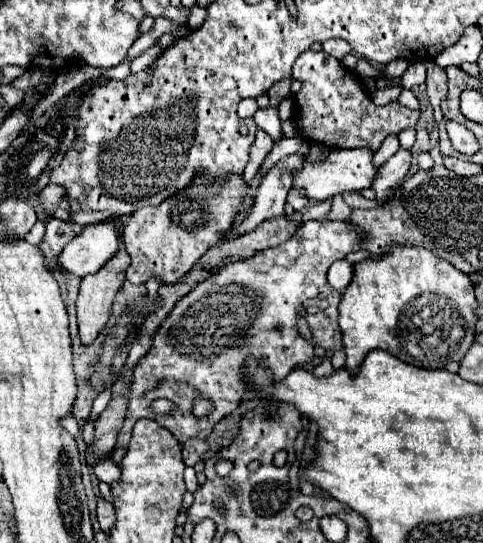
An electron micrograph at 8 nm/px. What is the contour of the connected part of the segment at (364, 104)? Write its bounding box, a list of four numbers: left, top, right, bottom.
[292,51,420,151]

